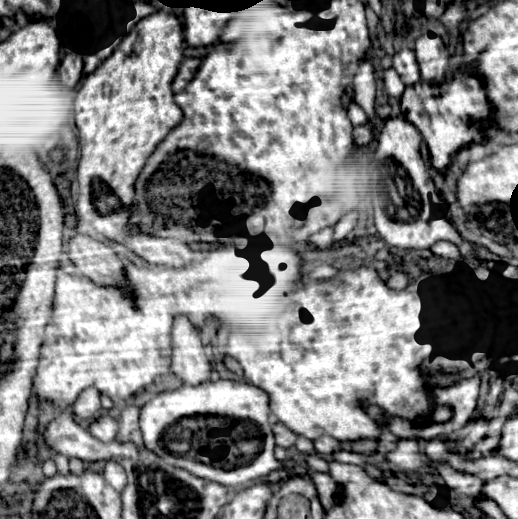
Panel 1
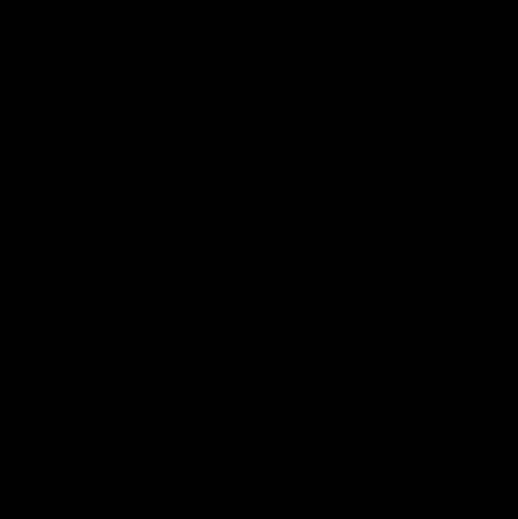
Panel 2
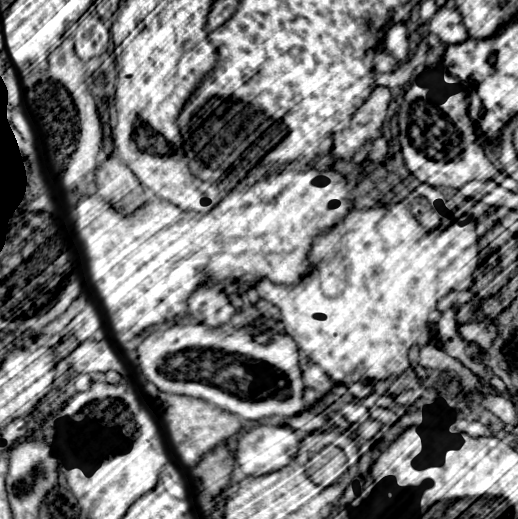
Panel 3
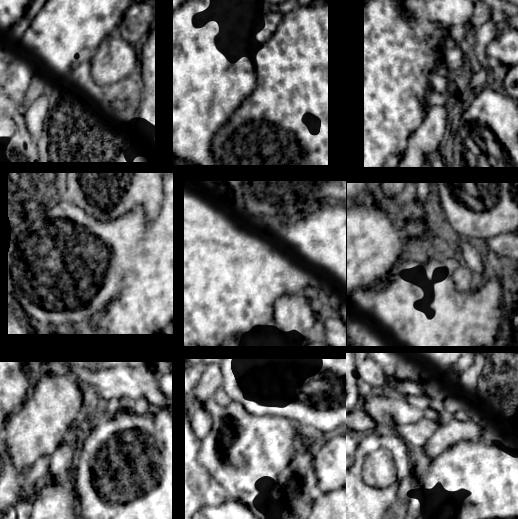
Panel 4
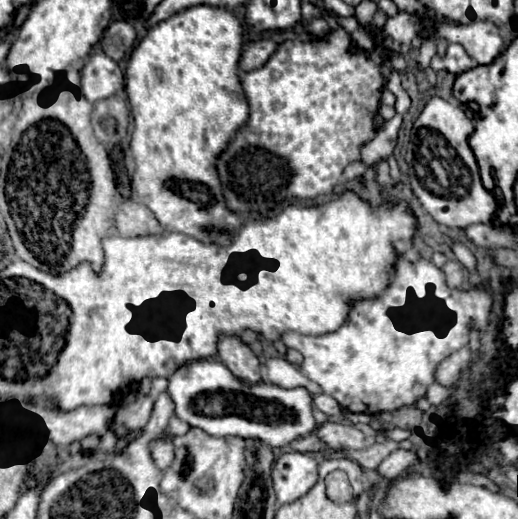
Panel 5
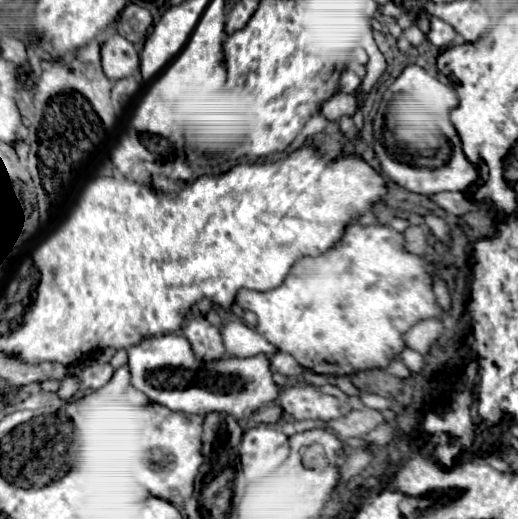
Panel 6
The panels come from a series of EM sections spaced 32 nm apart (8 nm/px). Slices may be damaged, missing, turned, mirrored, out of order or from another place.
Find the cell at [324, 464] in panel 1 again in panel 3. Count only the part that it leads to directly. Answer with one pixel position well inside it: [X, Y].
[356, 413]

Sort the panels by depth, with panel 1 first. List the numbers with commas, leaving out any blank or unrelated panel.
1, 3, 4, 5, 6

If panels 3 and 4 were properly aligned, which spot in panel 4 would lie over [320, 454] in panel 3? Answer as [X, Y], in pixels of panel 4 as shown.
[372, 457]

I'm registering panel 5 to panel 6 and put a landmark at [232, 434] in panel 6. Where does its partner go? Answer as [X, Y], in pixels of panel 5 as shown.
[267, 456]

